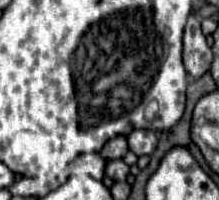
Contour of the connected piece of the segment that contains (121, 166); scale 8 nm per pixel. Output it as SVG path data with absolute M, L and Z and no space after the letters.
M115 159L115 161L107 161L107 167L105 167L105 175L111 177L113 181L125 181L129 173L129 165L123 161L123 159Z

